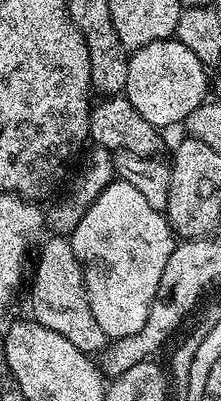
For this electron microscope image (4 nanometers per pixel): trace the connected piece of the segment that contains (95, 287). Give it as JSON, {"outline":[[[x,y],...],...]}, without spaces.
{"outline":[[[116,178],[106,186],[106,190],[102,190],[102,194],[98,194],[70,239],[74,254],[84,270],[90,310],[94,310],[94,319],[98,321],[98,326],[102,326],[105,337],[114,341],[138,334],[138,330],[146,326],[146,318],[158,295],[158,282],[162,282],[162,270],[166,270],[166,262],[174,247],[174,233],[168,224],[167,215],[150,206],[134,186]]]}

